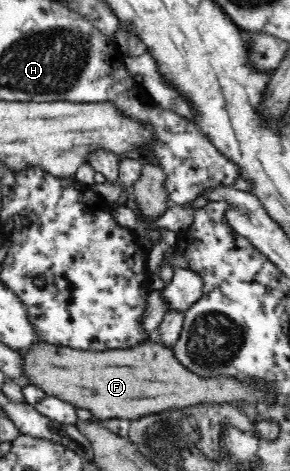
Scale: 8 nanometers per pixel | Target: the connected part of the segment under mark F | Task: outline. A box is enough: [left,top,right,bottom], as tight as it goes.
[18,339,274,420]

